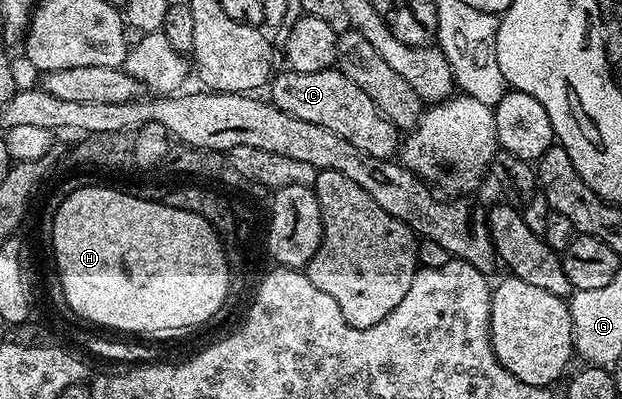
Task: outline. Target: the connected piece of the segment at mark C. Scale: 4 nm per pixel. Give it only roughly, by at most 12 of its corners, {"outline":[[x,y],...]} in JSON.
{"outline":[[285,69],[272,105],[397,157],[401,131],[342,71]]}

